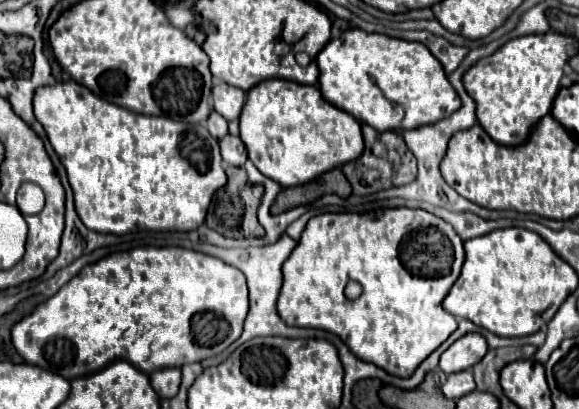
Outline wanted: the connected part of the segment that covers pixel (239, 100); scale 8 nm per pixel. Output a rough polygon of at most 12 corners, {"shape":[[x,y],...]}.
{"shape":[[214,81],[214,111],[234,121],[246,91]]}

